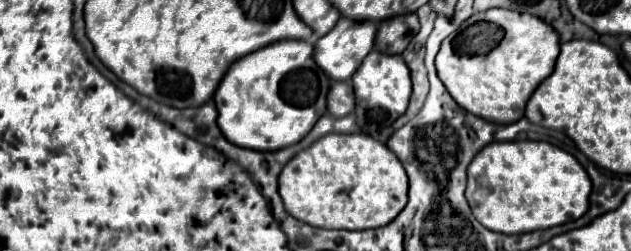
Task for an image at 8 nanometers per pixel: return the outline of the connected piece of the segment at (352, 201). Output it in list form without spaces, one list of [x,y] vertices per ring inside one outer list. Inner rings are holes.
[[[365,133],[351,135],[325,135],[305,151],[297,153],[281,171],[279,195],[283,197],[285,209],[299,221],[323,227],[323,229],[373,229],[391,223],[407,203],[407,173],[393,151],[383,143]]]

